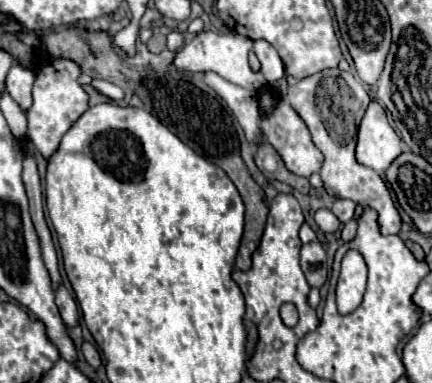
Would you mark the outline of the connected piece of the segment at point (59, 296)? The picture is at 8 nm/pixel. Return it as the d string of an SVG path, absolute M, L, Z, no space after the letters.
M60 285L56 291L56 305L60 309L60 315L64 319L66 325L76 325L78 323L78 311L76 311L76 303L72 299L72 295L68 293L68 289L64 285Z

